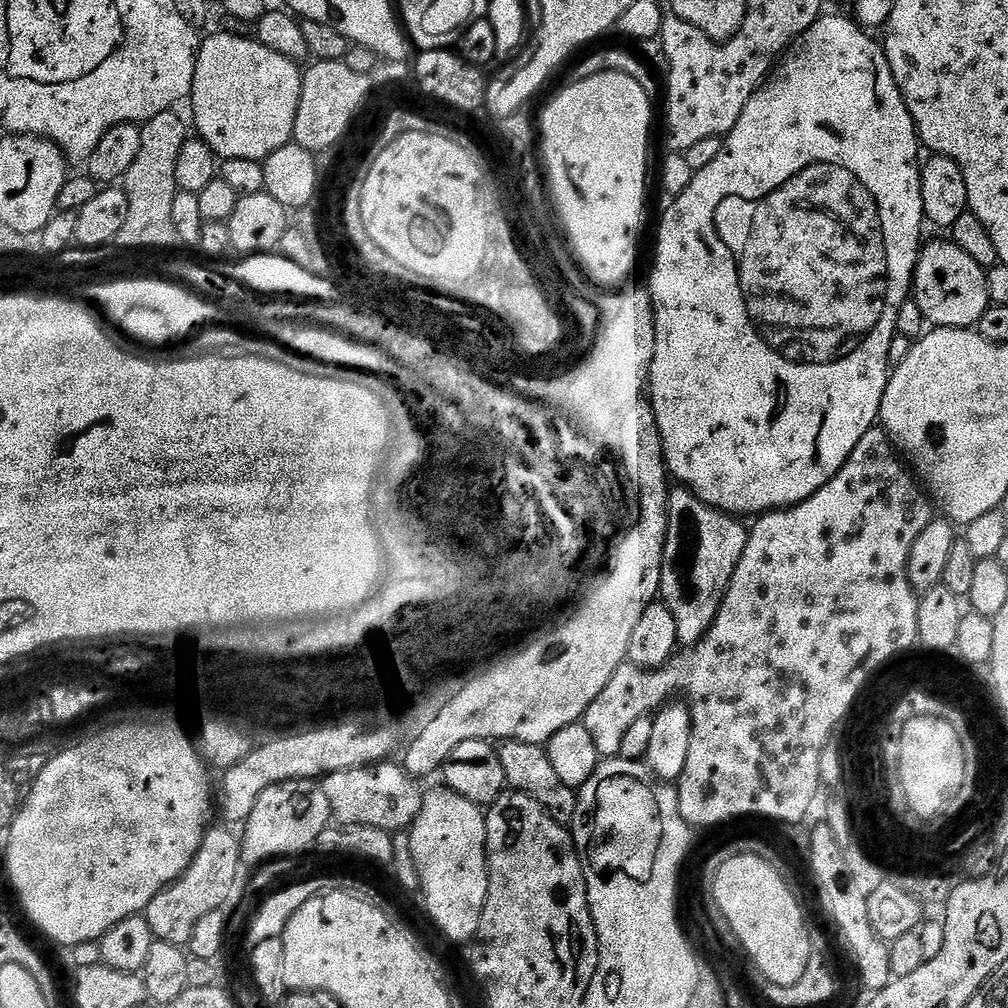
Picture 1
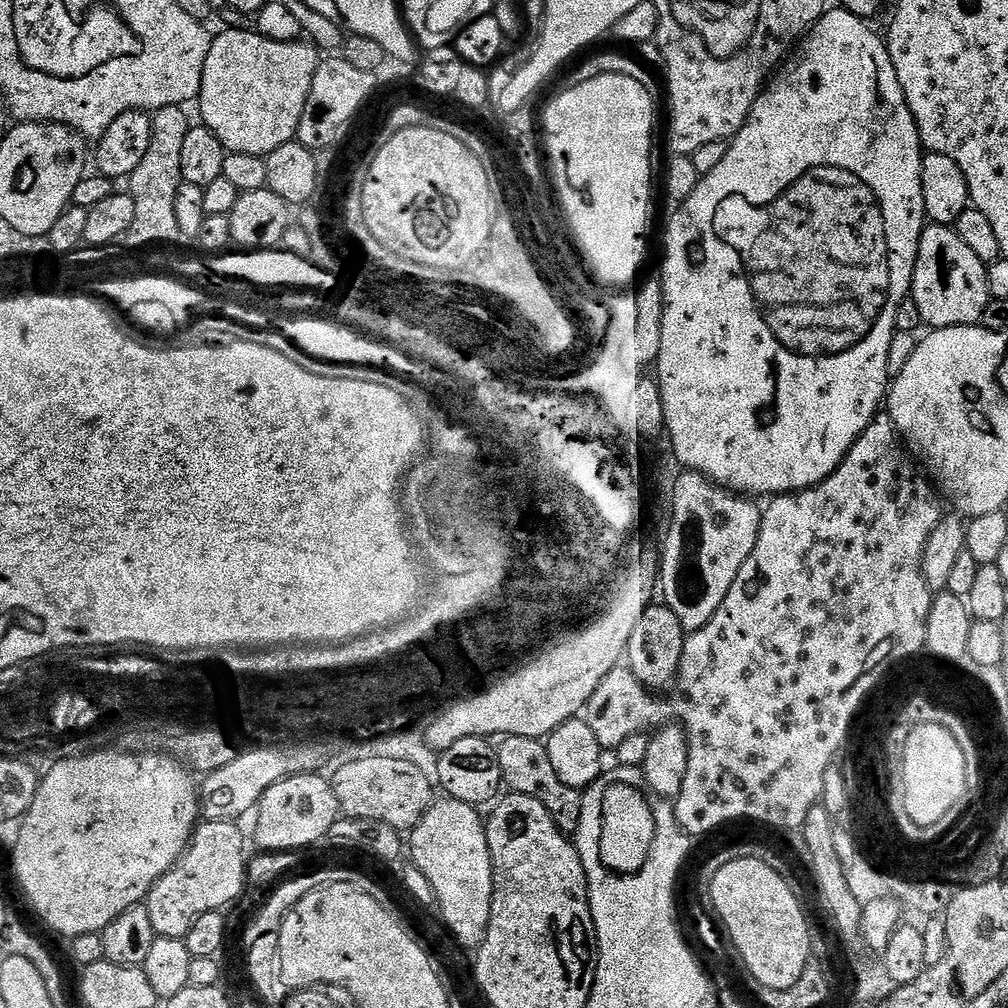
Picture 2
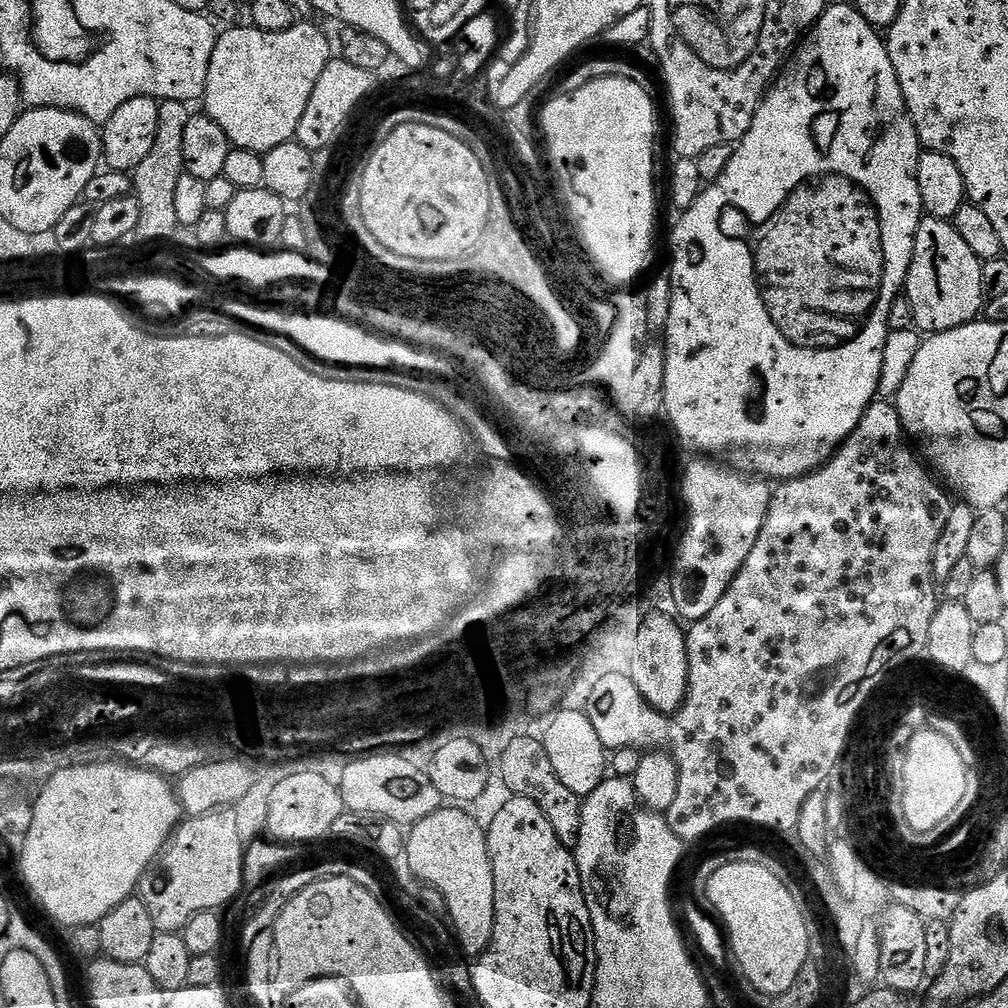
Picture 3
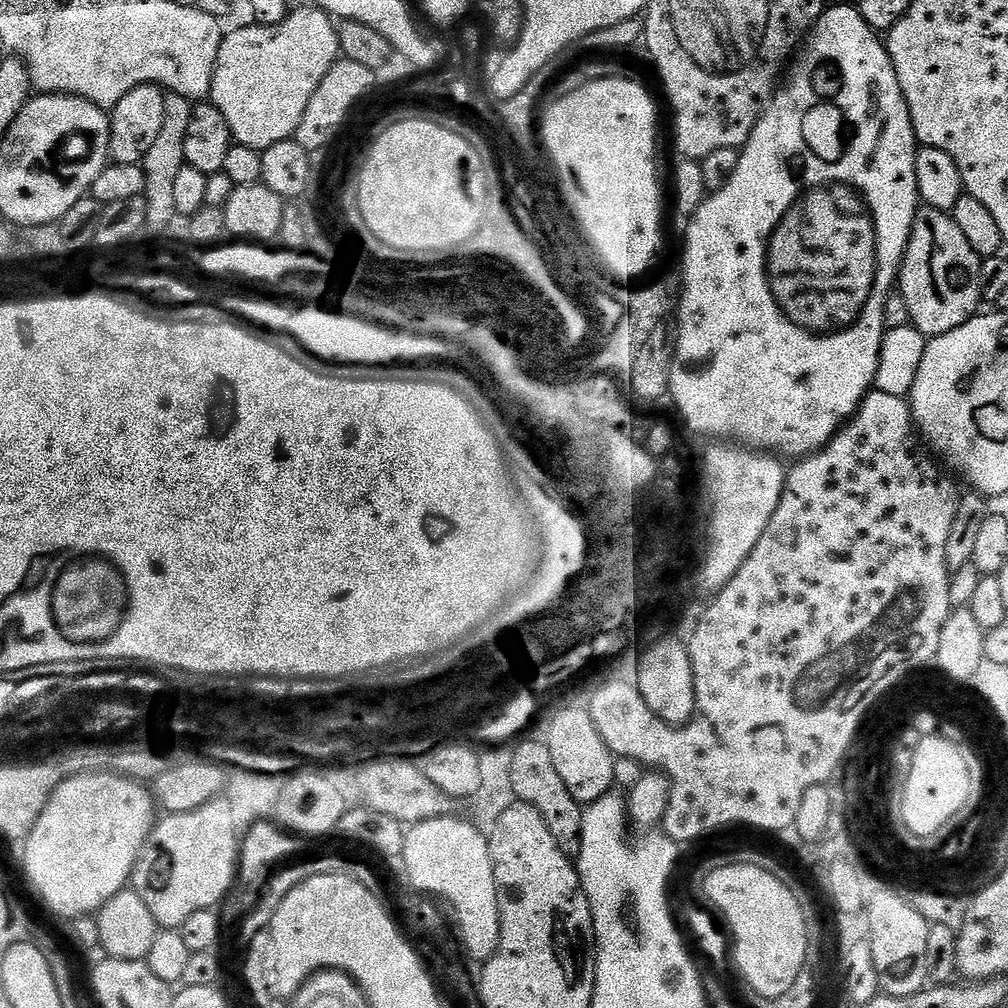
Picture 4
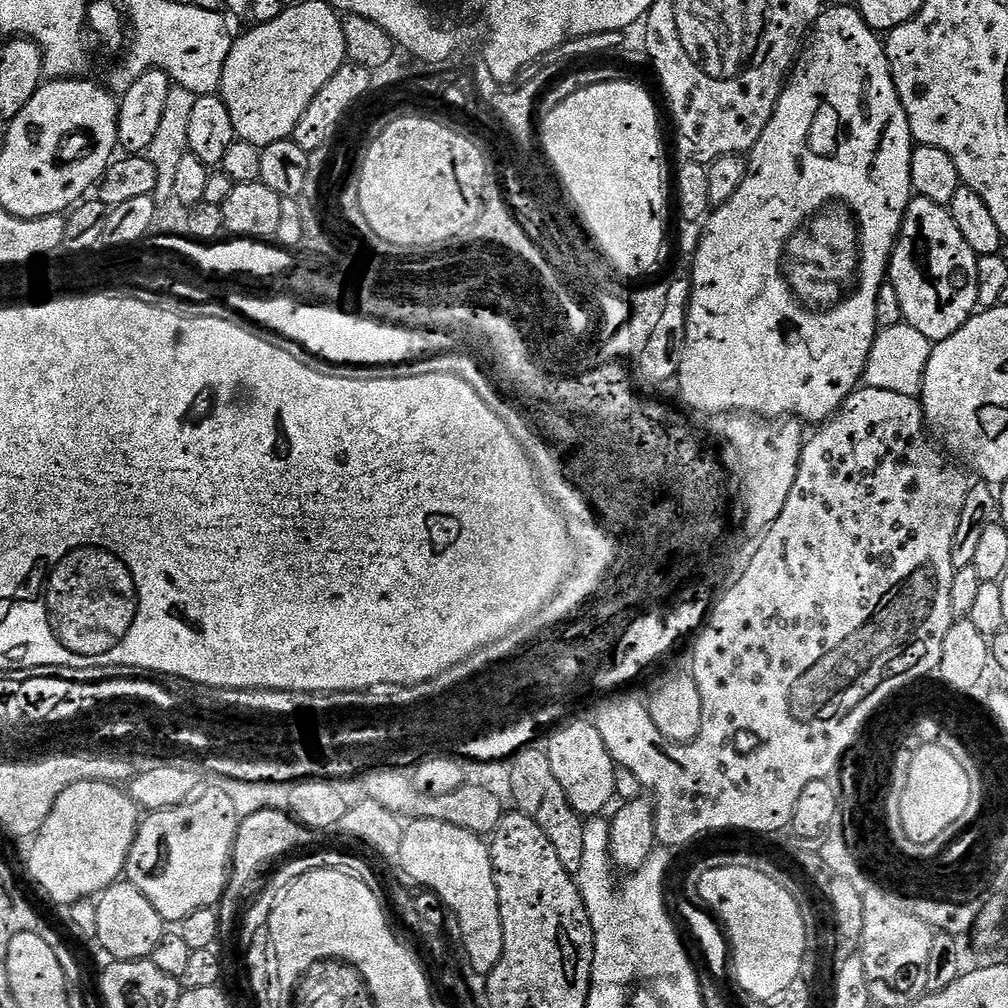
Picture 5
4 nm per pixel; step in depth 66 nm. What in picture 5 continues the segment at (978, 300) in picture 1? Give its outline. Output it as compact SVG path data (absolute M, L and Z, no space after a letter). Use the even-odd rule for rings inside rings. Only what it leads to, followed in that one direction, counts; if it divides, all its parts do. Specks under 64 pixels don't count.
M913 195L892 251L888 276L902 301L904 323L930 341L945 340L978 311L978 262L947 207Z

